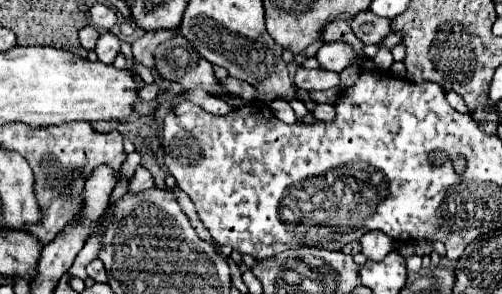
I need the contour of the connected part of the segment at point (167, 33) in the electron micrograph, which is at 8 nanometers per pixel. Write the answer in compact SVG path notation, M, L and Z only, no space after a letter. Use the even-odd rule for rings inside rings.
M157 29L157 31L147 31L141 39L137 39L131 47L133 47L133 59L149 69L153 69L153 49L171 39L173 35L177 35L177 29Z

